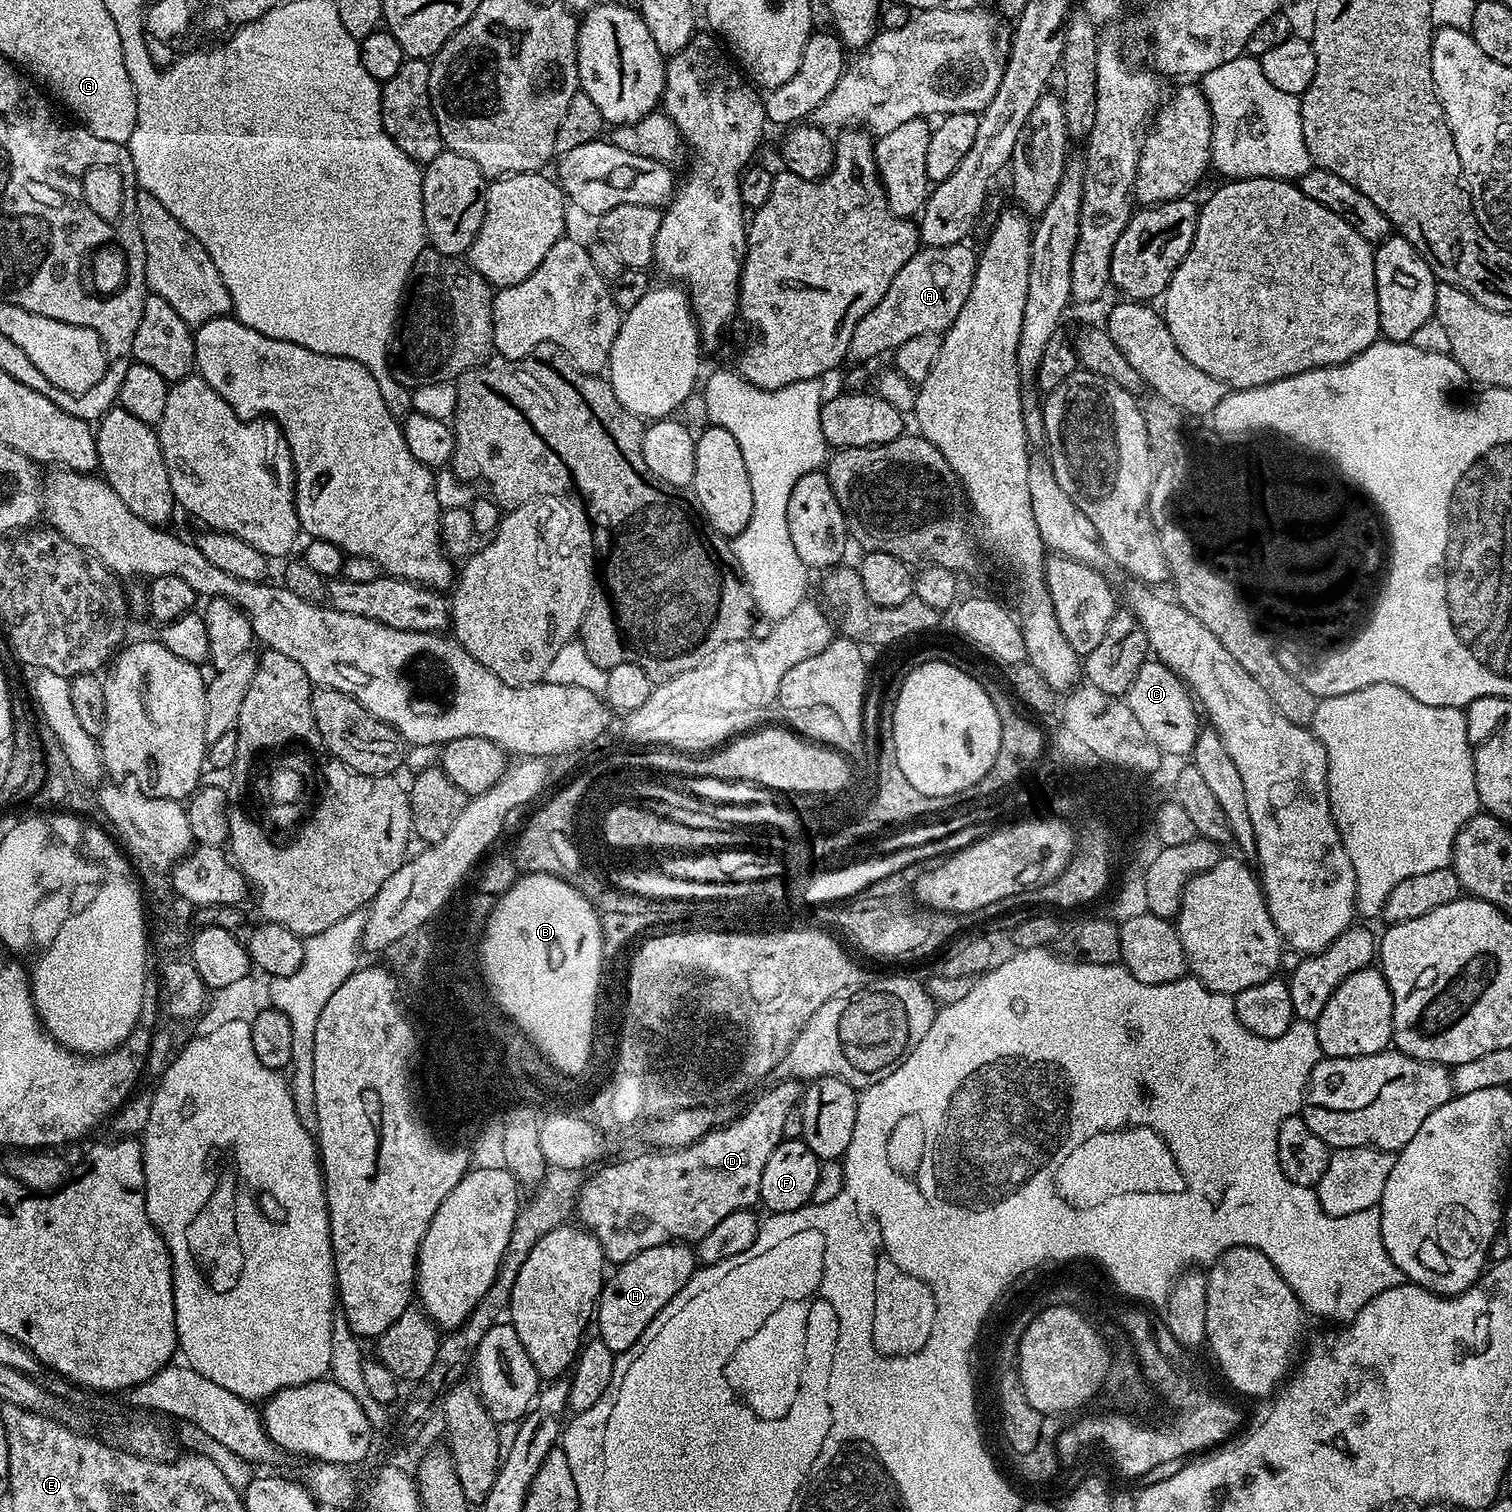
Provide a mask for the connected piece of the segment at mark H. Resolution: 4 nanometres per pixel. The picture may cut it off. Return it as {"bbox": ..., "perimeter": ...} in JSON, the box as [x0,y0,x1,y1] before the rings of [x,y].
{"bbox":[595,1242,698,1354],"perimeter":[[[684,1242],[650,1246],[650,1250],[642,1250],[638,1254],[634,1254],[634,1258],[619,1265],[615,1269],[616,1273],[613,1276],[611,1273],[605,1279],[604,1288],[600,1291],[599,1298],[596,1299],[595,1335],[602,1342],[606,1342],[606,1346],[610,1346],[610,1350],[617,1354],[624,1352],[630,1346],[634,1346],[634,1342],[638,1342],[638,1338],[642,1338],[646,1326],[650,1326],[650,1322],[666,1307],[670,1298],[674,1298],[674,1294],[678,1294],[678,1290],[682,1290],[682,1286],[686,1286],[686,1282],[695,1274],[697,1267],[698,1261],[695,1251]]]}

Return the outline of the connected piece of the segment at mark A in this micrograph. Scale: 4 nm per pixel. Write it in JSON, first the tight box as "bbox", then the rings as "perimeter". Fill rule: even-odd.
{"bbox":[847,242,978,364],"perimeter":[[[961,242],[946,247],[926,246],[917,249],[910,261],[894,276],[890,289],[886,290],[877,306],[867,311],[858,325],[854,326],[853,337],[847,348],[847,361],[860,364],[888,351],[896,351],[903,342],[908,342],[918,334],[947,331],[969,297],[976,274],[978,254],[968,246]]]}

